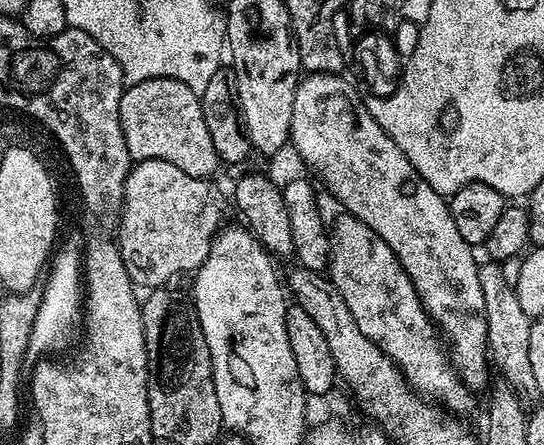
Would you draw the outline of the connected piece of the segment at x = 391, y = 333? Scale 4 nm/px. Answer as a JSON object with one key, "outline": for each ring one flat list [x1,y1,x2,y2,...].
{"outline":[[343,214,340,217,329,228,329,278,333,286,337,286,341,298,345,298,345,306,349,306,349,314,353,314,357,322,357,330,399,365,403,375,420,393,438,398,452,413,473,411,476,393,459,380,440,329,425,310,397,254,393,254,383,239,356,216]]}

